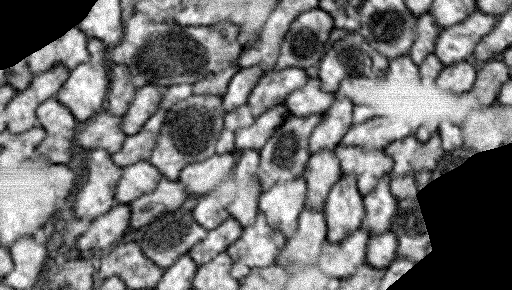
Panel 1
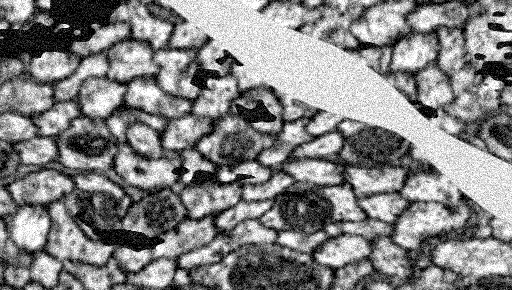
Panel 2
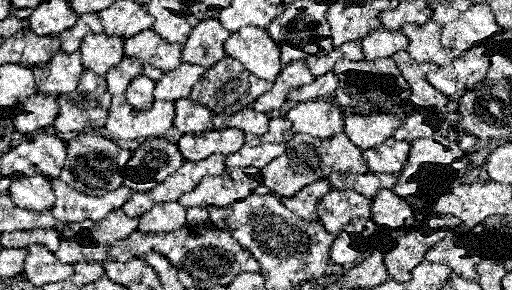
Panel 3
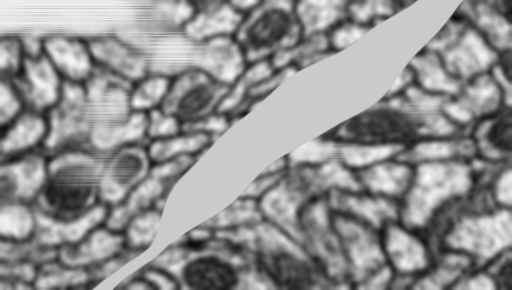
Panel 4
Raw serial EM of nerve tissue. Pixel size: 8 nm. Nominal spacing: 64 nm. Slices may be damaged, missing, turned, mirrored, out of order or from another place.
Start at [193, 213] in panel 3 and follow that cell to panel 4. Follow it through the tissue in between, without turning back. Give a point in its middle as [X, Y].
[200, 235]

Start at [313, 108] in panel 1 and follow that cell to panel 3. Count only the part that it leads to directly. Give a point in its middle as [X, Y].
[190, 118]

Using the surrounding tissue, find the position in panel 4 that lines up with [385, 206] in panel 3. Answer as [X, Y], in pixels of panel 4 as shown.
[397, 244]

